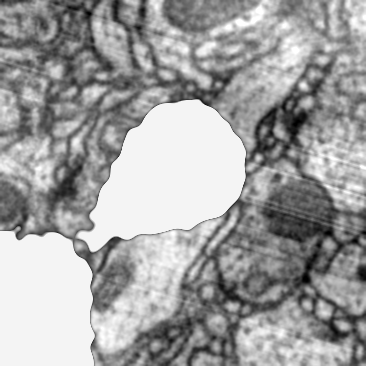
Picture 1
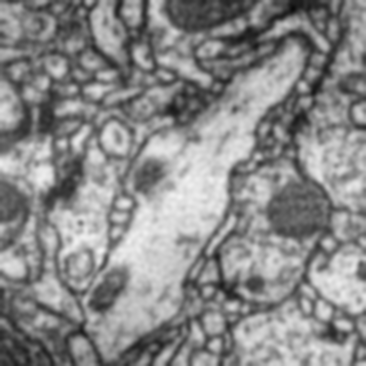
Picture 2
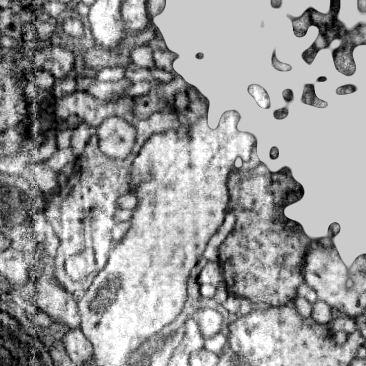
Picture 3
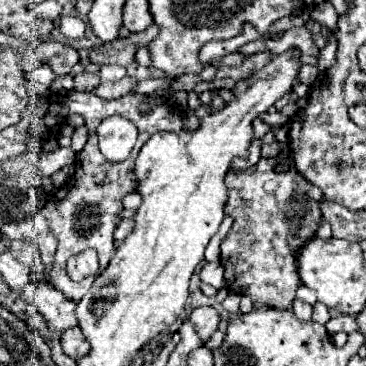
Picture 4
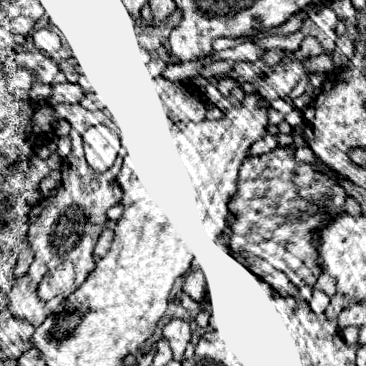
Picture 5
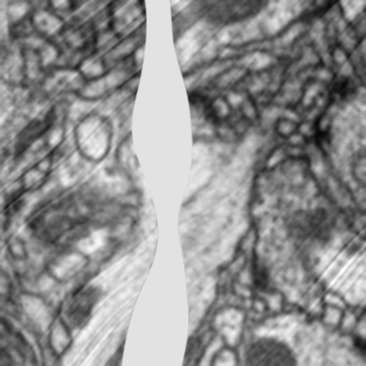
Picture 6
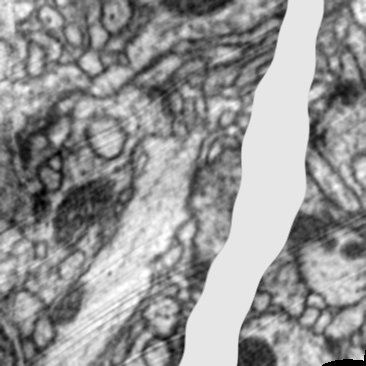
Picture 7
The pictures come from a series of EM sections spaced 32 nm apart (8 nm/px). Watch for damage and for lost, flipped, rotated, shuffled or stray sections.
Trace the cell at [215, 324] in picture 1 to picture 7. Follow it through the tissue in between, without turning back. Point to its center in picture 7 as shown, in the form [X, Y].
[162, 313]

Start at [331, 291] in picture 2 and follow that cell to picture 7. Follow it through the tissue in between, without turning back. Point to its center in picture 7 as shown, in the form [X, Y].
[334, 261]

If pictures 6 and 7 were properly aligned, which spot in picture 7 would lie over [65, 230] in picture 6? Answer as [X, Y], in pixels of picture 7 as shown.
[77, 229]

